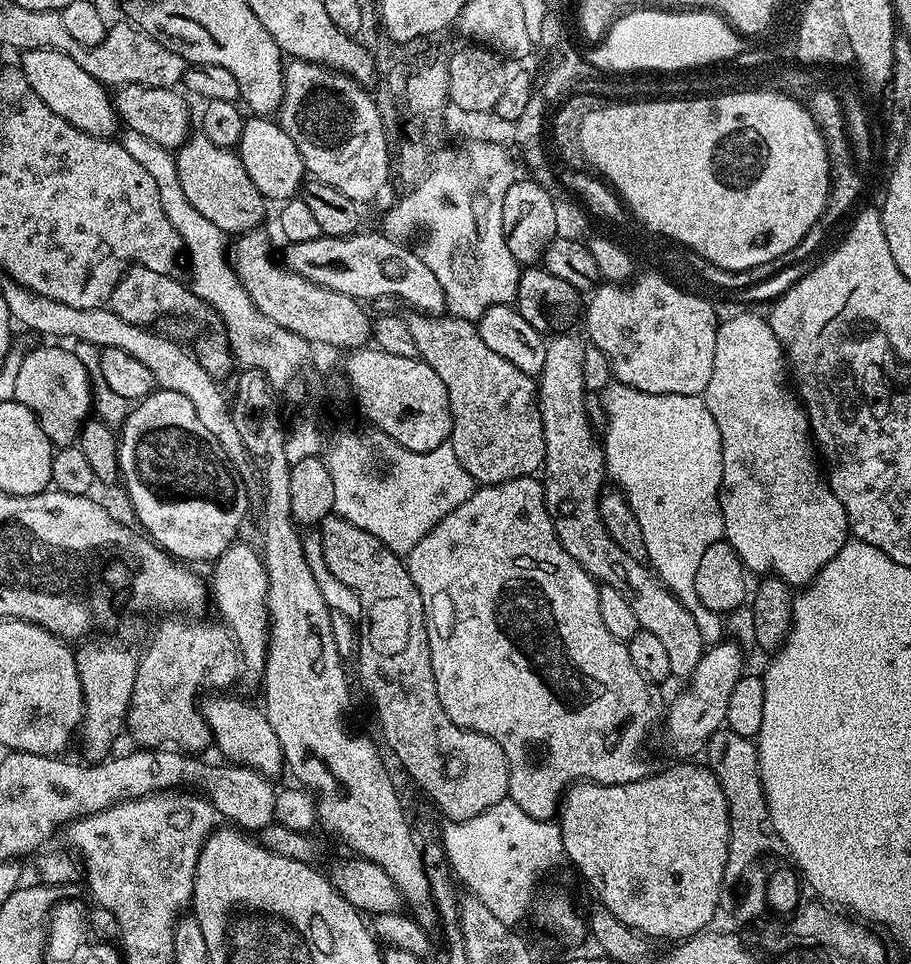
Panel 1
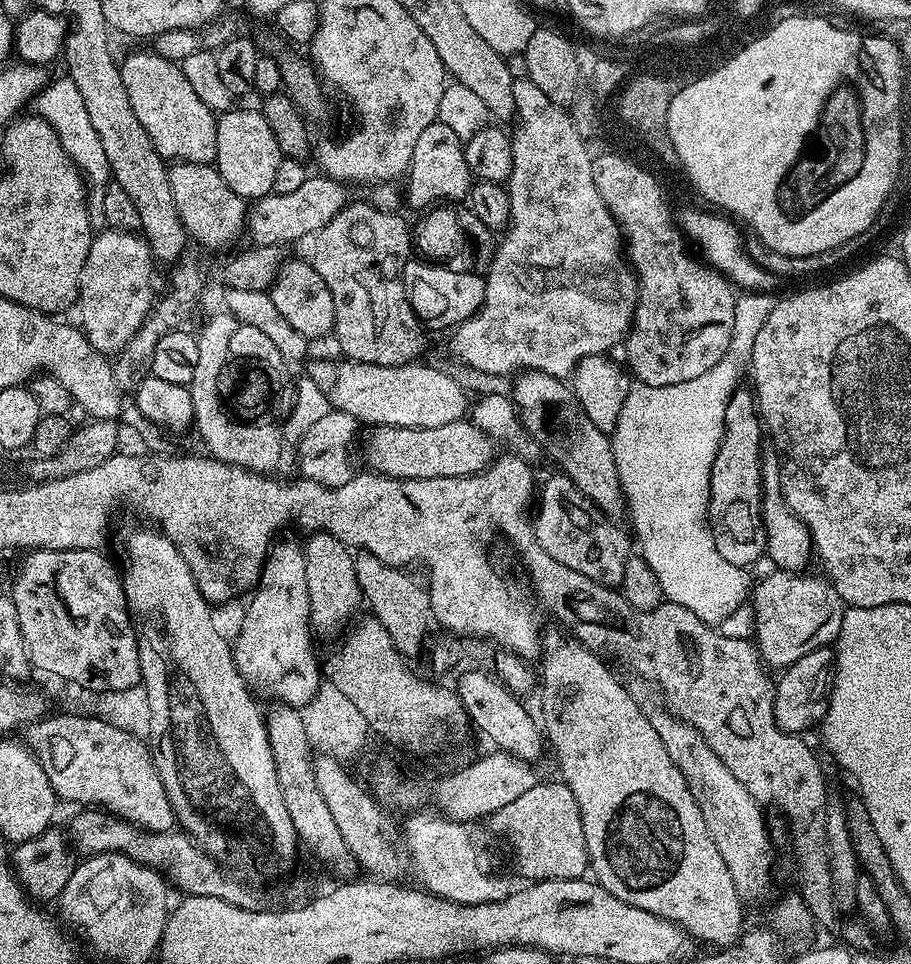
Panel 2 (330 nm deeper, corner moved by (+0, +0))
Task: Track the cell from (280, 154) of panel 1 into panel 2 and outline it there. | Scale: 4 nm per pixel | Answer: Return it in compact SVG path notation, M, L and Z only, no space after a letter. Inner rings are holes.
M234 106L229 112L219 113L216 117L216 137L218 150L214 167L222 176L222 182L226 182L235 194L247 202L273 195L274 177L278 175L282 157L263 111Z

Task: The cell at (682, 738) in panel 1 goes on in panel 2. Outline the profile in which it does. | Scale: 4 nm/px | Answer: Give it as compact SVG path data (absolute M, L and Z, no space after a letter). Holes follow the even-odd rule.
M772 570L761 584L759 581L751 589L750 607L755 616L754 643L761 661L769 669L786 669L805 654L829 647L840 632L846 605L838 590L834 590L832 583L823 575L804 575L808 574Z

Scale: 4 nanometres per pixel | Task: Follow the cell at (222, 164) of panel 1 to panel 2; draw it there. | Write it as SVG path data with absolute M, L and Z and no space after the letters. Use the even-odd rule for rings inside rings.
M154 50L148 52L132 52L125 60L119 61L120 73L122 74L122 86L126 86L126 94L130 98L130 106L134 109L134 115L138 122L142 122L142 130L150 134L150 142L158 150L158 154L166 162L200 163L211 165L216 159L218 150L218 138L216 137L217 113L211 112L198 98L194 86L186 82L186 74L182 74L179 63L167 60L157 55Z

